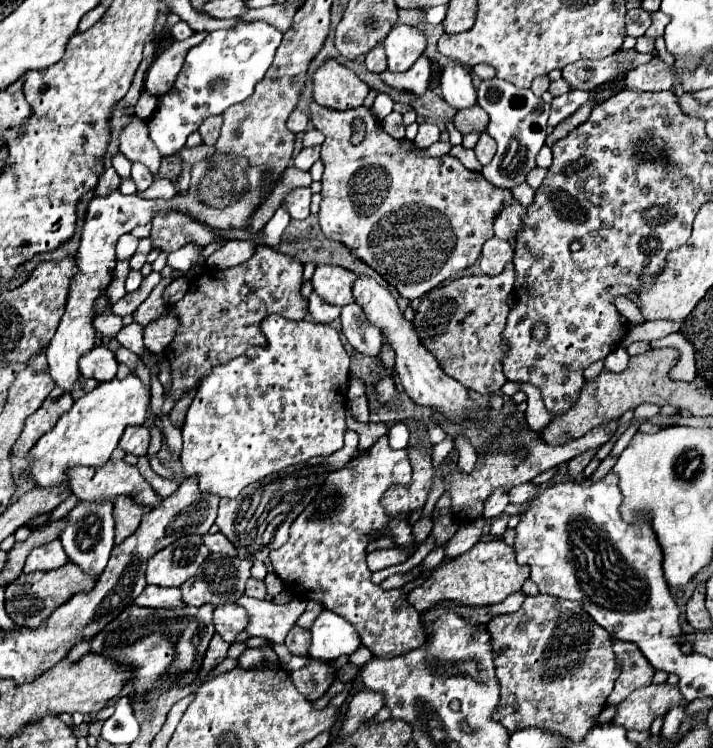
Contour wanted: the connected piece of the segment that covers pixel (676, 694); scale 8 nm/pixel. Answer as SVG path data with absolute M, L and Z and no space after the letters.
M664 683L664 685L648 685L640 687L630 697L624 699L624 703L618 705L618 713L614 717L614 723L624 725L626 731L638 729L650 729L652 721L660 715L666 715L674 705L682 701L678 687Z

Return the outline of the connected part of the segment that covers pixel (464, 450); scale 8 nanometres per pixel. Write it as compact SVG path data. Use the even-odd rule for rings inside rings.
M458 435L456 441L454 441L454 445L456 445L458 453L460 453L458 469L460 469L462 473L470 473L470 471L474 469L474 465L476 465L476 459L478 459L474 447L470 445L470 441L468 441L464 435Z

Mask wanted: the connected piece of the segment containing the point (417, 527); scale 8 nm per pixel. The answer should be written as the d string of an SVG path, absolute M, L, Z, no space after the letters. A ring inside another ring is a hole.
M432 515L428 517L422 517L414 523L414 539L416 539L416 545L420 545L432 531Z

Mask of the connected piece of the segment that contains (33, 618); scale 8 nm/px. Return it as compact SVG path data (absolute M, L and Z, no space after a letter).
M72 561L62 565L60 569L36 571L36 573L28 573L28 575L24 573L6 587L6 611L18 627L40 627L52 615L54 609L64 605L74 593L90 591L94 583L96 583L96 577L84 573Z

